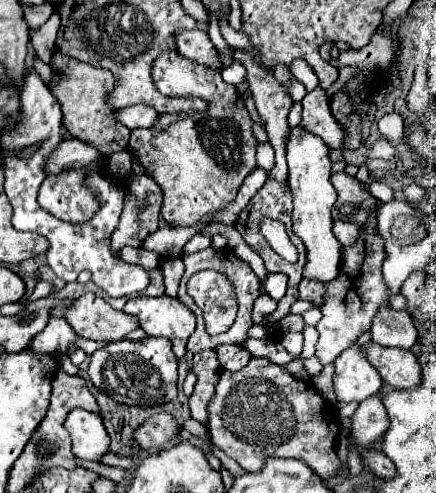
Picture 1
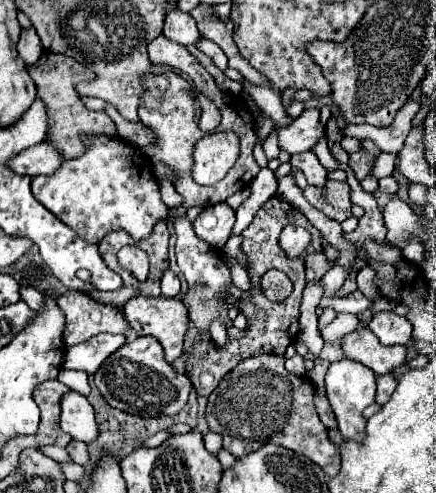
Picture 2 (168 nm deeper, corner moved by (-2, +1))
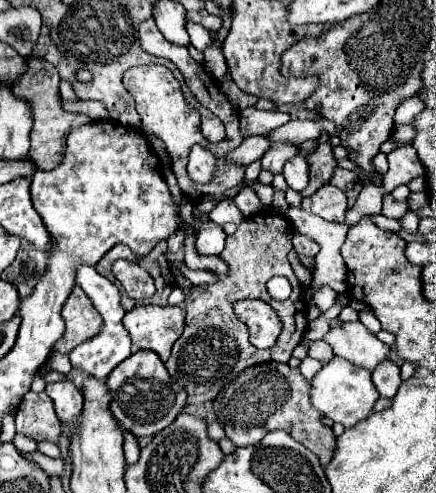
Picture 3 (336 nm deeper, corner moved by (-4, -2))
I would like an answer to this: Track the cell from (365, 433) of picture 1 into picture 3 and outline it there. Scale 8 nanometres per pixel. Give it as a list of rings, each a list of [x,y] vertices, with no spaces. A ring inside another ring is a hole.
[[[389,359],[379,363],[379,367],[375,367],[375,371],[373,371],[373,383],[375,383],[377,391],[381,393],[381,397],[393,399],[397,389],[399,389],[399,385],[401,385],[399,367]]]

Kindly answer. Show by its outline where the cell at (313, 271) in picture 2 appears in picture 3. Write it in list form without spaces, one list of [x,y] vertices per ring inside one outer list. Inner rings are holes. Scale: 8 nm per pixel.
[[[293,233],[293,249],[297,251],[297,255],[309,255],[315,257],[319,253],[319,245],[313,239],[307,239],[305,235]]]

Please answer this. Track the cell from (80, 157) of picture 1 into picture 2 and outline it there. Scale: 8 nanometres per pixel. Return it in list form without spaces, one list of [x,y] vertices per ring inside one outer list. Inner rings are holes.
[[[41,142],[33,148],[27,148],[21,152],[21,156],[9,160],[9,168],[13,168],[13,172],[27,176],[39,176],[39,174],[49,176],[57,168],[61,168],[61,164],[63,160],[61,156],[57,156],[57,148],[53,148],[53,144],[49,142]]]

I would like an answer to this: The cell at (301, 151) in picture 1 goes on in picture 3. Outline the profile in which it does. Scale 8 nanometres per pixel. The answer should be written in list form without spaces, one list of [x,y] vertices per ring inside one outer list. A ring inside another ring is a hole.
[[[297,155],[295,159],[289,159],[285,163],[285,167],[283,167],[283,177],[293,191],[303,191],[307,187],[307,183],[309,183],[309,173],[307,173],[305,157]]]

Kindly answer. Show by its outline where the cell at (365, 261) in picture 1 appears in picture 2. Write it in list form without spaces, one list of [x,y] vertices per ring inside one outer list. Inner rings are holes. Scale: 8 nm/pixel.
[[[337,314],[333,318],[331,324],[327,324],[325,328],[321,328],[321,336],[327,344],[337,344],[341,346],[341,340],[349,334],[349,332],[355,332],[359,326],[359,320],[355,314]]]

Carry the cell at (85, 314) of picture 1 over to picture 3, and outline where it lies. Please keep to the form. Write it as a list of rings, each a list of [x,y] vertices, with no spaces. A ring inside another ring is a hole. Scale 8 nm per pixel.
[[[77,285],[65,301],[61,317],[65,321],[65,333],[53,347],[53,351],[57,353],[71,353],[77,345],[97,335],[101,329],[101,315],[95,311],[89,297]]]

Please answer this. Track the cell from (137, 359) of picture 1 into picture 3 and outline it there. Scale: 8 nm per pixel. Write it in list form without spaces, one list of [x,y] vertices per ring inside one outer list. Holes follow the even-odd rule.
[[[137,351],[129,359],[119,363],[119,367],[115,367],[115,371],[111,371],[111,375],[107,377],[107,385],[113,395],[111,411],[117,423],[135,437],[155,435],[163,431],[183,411],[187,399],[183,387],[171,381],[163,361],[151,351]]]

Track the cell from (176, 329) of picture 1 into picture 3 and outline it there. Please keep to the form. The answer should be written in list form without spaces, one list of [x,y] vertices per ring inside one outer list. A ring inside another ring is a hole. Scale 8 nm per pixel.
[[[137,305],[125,313],[123,325],[131,335],[133,347],[155,351],[165,361],[173,343],[183,333],[185,311],[171,305]]]

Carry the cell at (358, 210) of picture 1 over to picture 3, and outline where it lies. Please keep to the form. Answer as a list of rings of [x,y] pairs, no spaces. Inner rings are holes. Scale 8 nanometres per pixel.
[[[327,183],[319,187],[311,197],[305,197],[301,207],[305,211],[311,211],[313,215],[323,217],[325,221],[343,223],[345,211],[347,211],[347,197],[345,197],[345,191]]]

